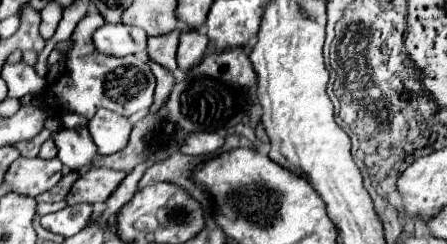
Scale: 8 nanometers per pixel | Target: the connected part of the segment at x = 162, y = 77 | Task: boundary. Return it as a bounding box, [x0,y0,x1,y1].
[146,57,176,111]

